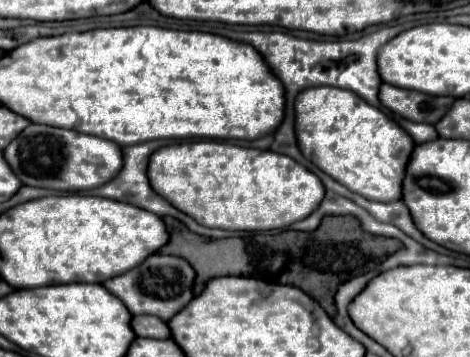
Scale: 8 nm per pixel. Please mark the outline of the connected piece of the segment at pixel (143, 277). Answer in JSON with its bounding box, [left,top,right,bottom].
[104,255,196,321]

